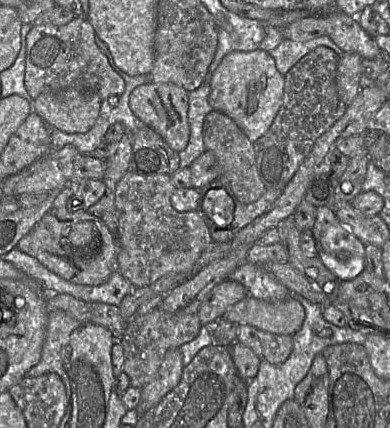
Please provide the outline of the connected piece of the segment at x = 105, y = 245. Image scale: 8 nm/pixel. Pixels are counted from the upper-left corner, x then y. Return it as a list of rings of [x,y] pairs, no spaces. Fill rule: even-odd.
[[[67,184],[57,195],[51,211],[46,213],[38,224],[18,243],[18,248],[36,258],[47,269],[57,274],[61,278],[76,284],[84,284],[97,286],[108,281],[111,274],[117,271],[117,256],[119,253],[119,245],[116,238],[108,229],[107,225],[97,216],[88,211],[71,212],[67,208],[68,199],[75,192],[75,184]],[[82,221],[91,221],[98,228],[101,240],[96,242],[96,247],[91,255],[83,254],[81,251],[72,249],[68,246],[68,233],[70,228]],[[97,248],[97,254],[93,258]]]

